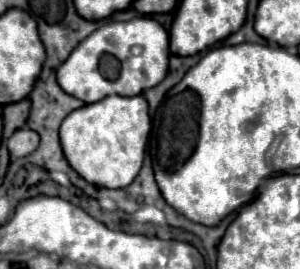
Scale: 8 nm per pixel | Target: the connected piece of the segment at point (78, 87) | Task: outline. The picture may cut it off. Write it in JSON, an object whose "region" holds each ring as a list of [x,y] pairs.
{"region":[[[150,17],[112,21],[80,41],[58,67],[58,85],[84,103],[96,103],[108,95],[135,96],[158,85],[169,71],[169,32]]]}

